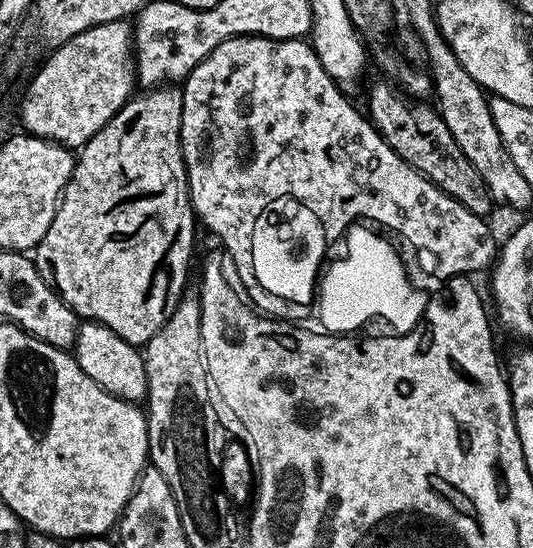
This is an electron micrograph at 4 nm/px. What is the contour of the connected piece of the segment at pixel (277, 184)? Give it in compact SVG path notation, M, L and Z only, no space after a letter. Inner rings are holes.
M231 37L228 41L220 43L204 61L197 63L197 67L193 67L191 74L182 82L181 88L183 91L181 147L187 168L187 189L191 193L191 206L195 208L198 224L202 228L204 225L213 236L219 237L220 243L227 248L225 250L226 256L232 262L239 261L237 275L242 283L240 283L240 286L245 293L247 291L246 296L256 310L269 309L273 313L283 313L283 315L301 315L305 311L303 303L309 297L311 274L314 273L315 264L319 261L317 255L315 255L315 259L307 257L309 263L307 263L307 271L305 271L305 299L301 301L301 299L293 299L293 297L279 293L279 289L281 289L281 265L277 265L277 255L271 253L271 223L261 223L261 225L269 225L269 227L265 227L267 233L251 237L249 253L247 253L247 233L251 233L251 217L255 217L255 213L259 213L259 205L263 205L263 201L267 201L267 193L271 193L271 197L275 197L275 193L307 193L307 201L311 201L311 205L315 205L315 212L320 217L320 223L324 225L324 231L331 239L338 238L341 231L346 230L349 225L358 222L360 219L367 223L374 223L376 226L384 225L385 228L400 233L413 248L420 249L423 252L423 257L427 260L425 269L428 274L437 273L440 277L446 279L476 275L475 273L481 272L482 269L490 270L492 268L497 257L497 241L495 245L495 237L491 234L490 227L487 226L488 222L482 217L473 215L473 211L469 211L461 203L457 203L457 199L453 199L448 193L438 189L425 175L421 175L412 165L405 163L405 159L401 159L401 155L397 155L393 151L393 147L389 147L389 143L385 143L385 139L375 130L370 120L360 110L360 114L355 110L354 103L343 94L346 92L335 84L334 79L325 71L325 67L321 67L319 56L316 55L314 49L306 40Z

